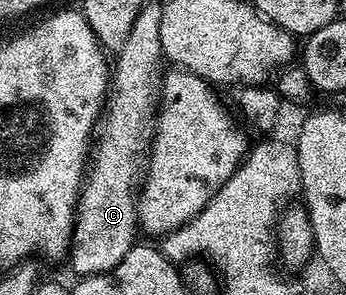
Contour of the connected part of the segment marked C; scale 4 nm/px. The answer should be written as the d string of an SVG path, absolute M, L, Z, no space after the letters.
M154 30L154 38L150 34L146 38L142 34L134 38L128 32L128 40L118 49L116 58L118 63L115 61L112 66L108 101L96 127L74 219L68 263L78 276L103 274L116 268L135 246L134 233L137 235L140 230L136 191L141 187L154 137L160 75L164 70L160 30Z

